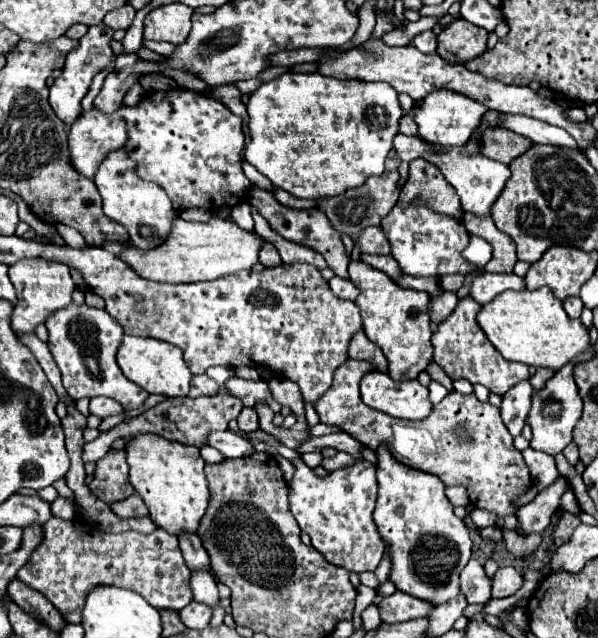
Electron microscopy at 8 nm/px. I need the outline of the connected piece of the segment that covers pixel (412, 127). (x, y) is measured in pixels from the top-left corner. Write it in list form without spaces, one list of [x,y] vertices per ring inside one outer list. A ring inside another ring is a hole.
[[[413,107],[409,114],[403,116],[399,120],[398,132],[407,136],[417,136],[418,126],[414,122],[414,112],[416,107]]]

